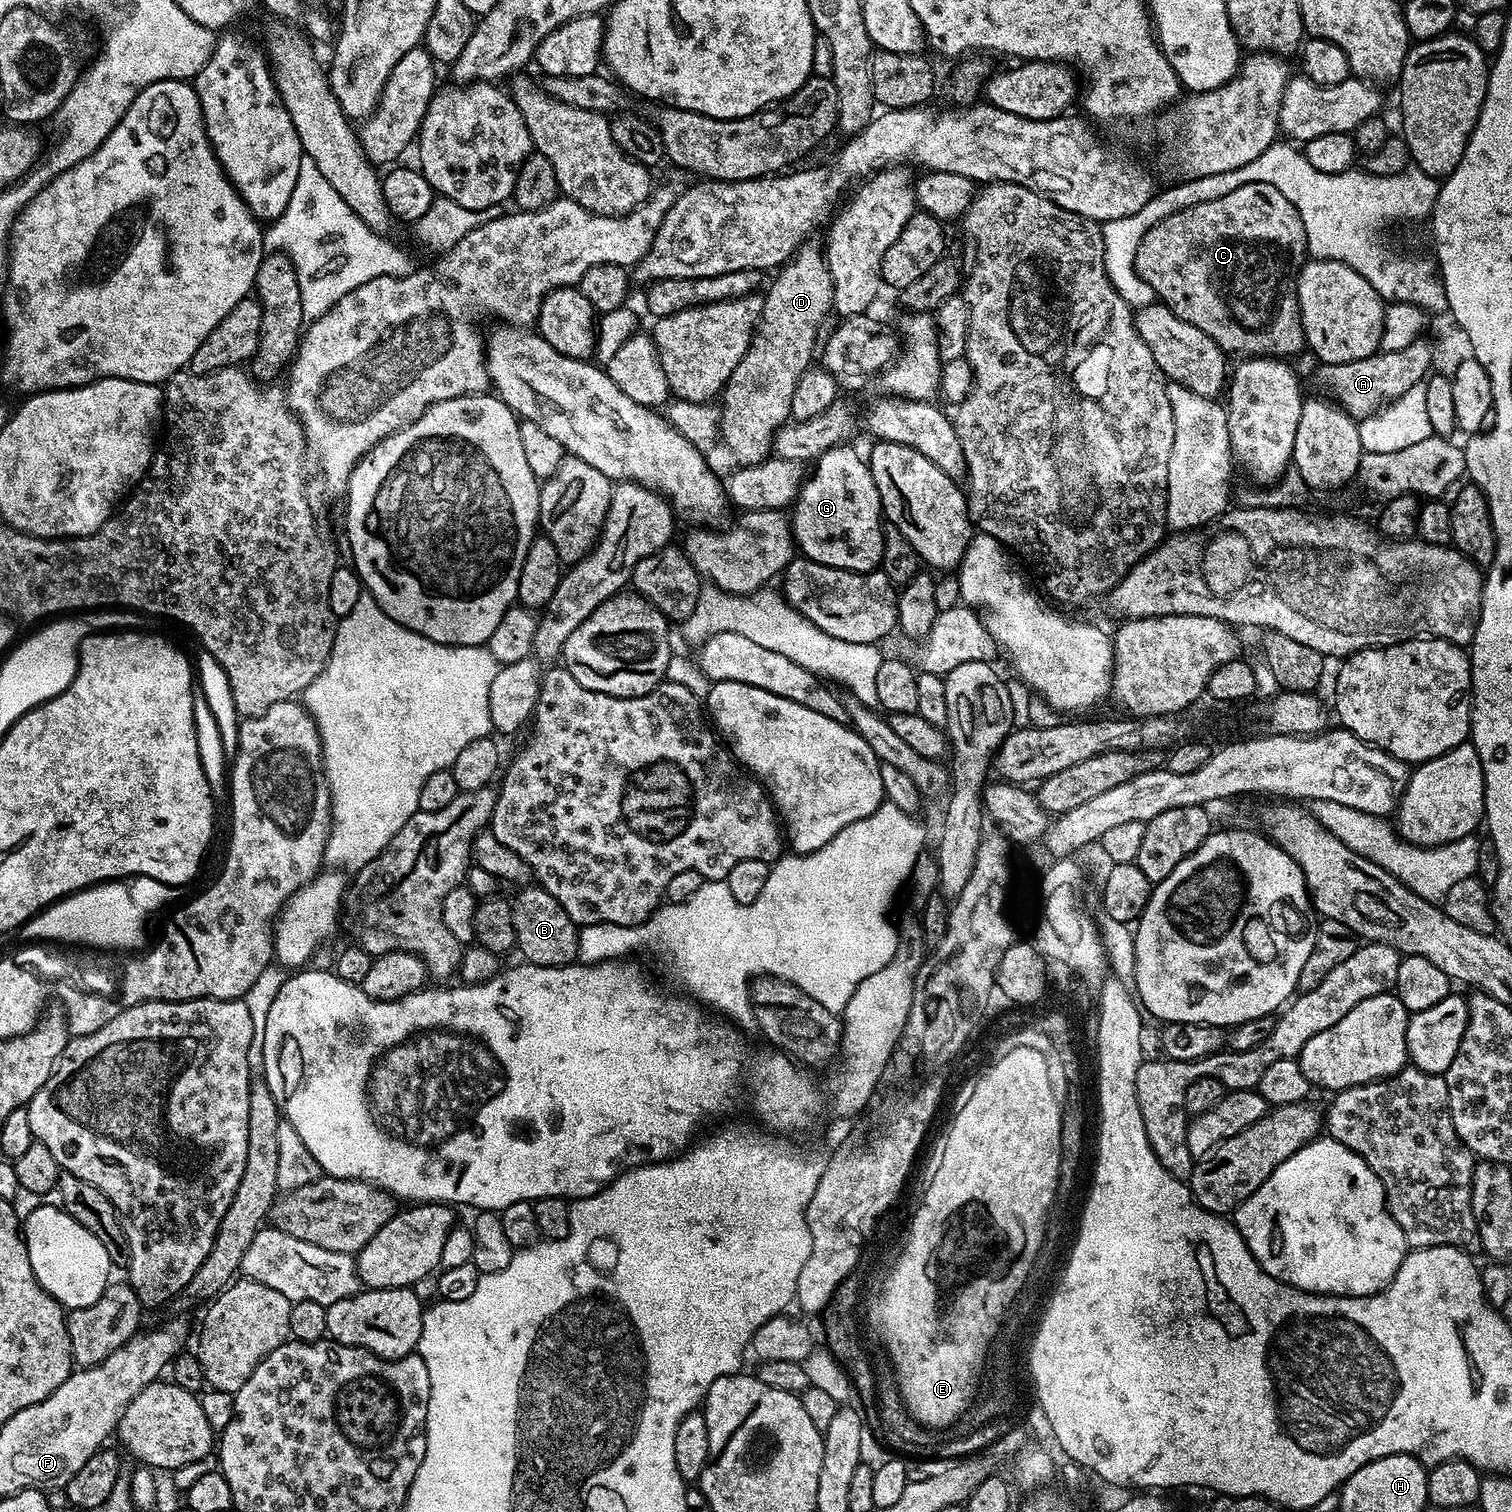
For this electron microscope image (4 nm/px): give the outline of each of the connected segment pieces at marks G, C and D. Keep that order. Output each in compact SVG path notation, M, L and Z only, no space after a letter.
M847 443L839 444L836 448L826 450L826 454L819 456L814 461L816 468L812 472L812 477L805 479L800 486L800 495L796 497L790 508L790 519L792 522L792 538L796 542L799 555L805 560L813 560L822 566L834 566L838 570L850 570L851 572L875 572L880 568L880 559L882 558L882 546L884 545L884 529L885 521L882 519L882 509L880 507L880 499L878 498L878 486L874 486L874 478L872 471L868 468L867 459L862 455L859 456L854 449L848 448Z
M1250 182L1246 186L1238 186L1226 198L1214 198L1214 202L1202 202L1190 206L1190 210L1182 210L1178 214L1170 214L1158 226L1146 230L1146 238L1138 246L1136 255L1136 270L1142 282L1150 282L1150 286L1156 292L1159 303L1167 306L1182 322L1190 322L1190 326L1198 326L1202 334L1214 338L1223 352L1229 357L1251 358L1254 356L1271 356L1273 358L1292 358L1295 352L1304 352L1304 331L1302 330L1302 318L1300 307L1296 297L1296 278L1298 269L1305 263L1308 243L1306 242L1306 230L1302 226L1302 218L1294 206L1290 206L1290 198L1286 198L1278 190L1274 190L1272 184L1266 182Z
M809 238L797 248L791 260L775 273L776 276L763 293L764 305L760 320L756 324L756 334L752 337L750 346L738 362L734 374L729 378L728 385L722 393L722 409L720 411L720 436L722 444L728 447L728 452L737 461L737 465L760 464L773 455L772 439L783 424L789 423L792 411L790 398L794 398L794 386L798 386L798 378L807 368L813 367L812 355L817 355L816 328L824 324L824 319L834 312L834 286L828 264L824 260L824 250L821 241Z

